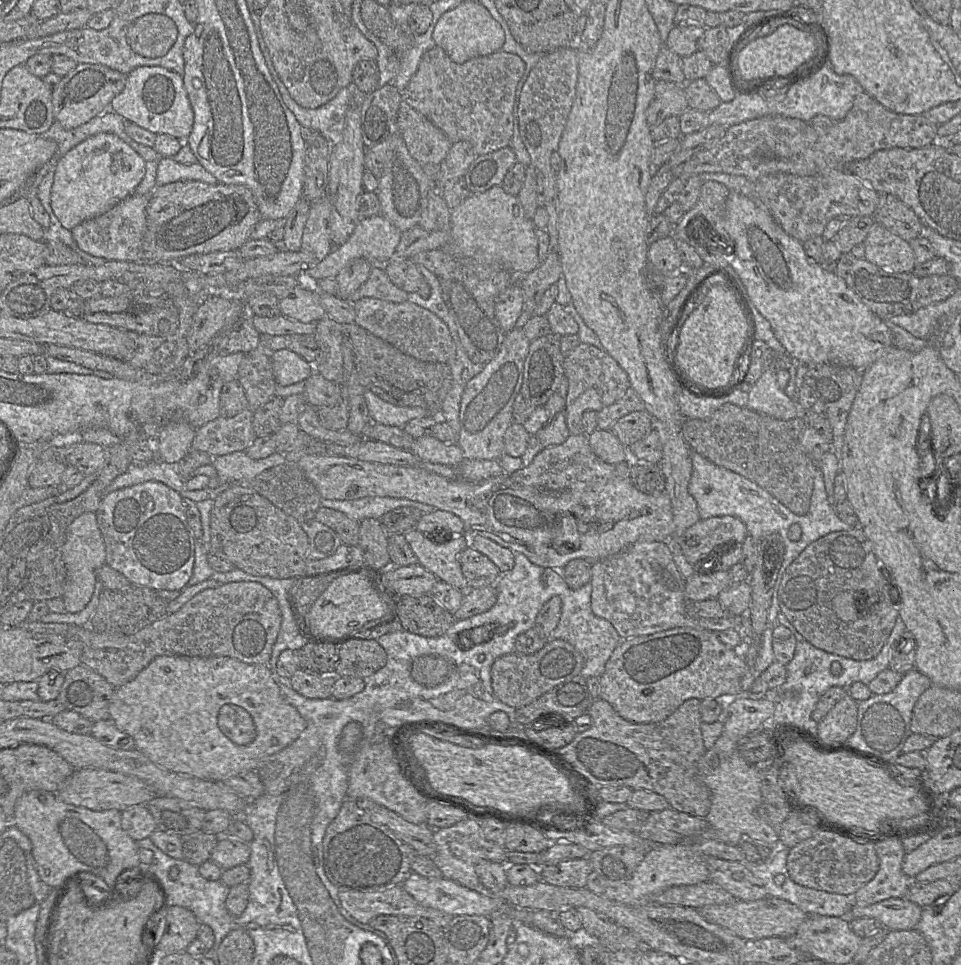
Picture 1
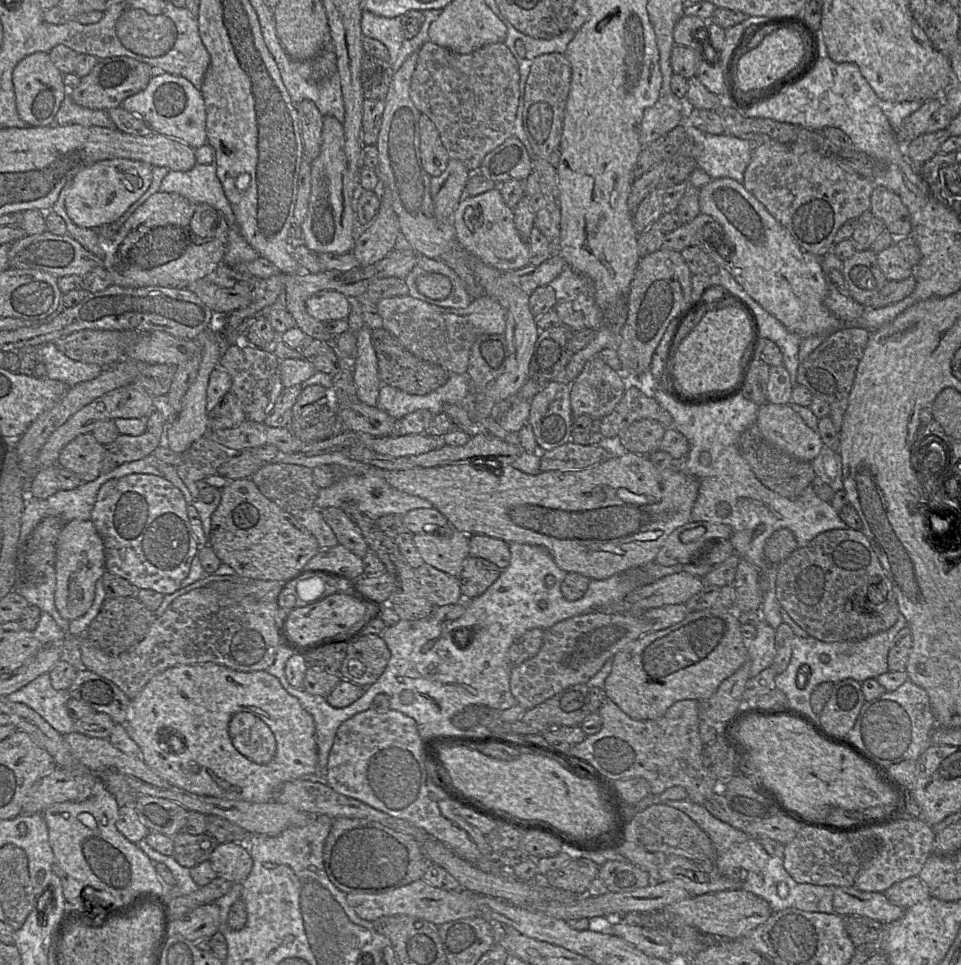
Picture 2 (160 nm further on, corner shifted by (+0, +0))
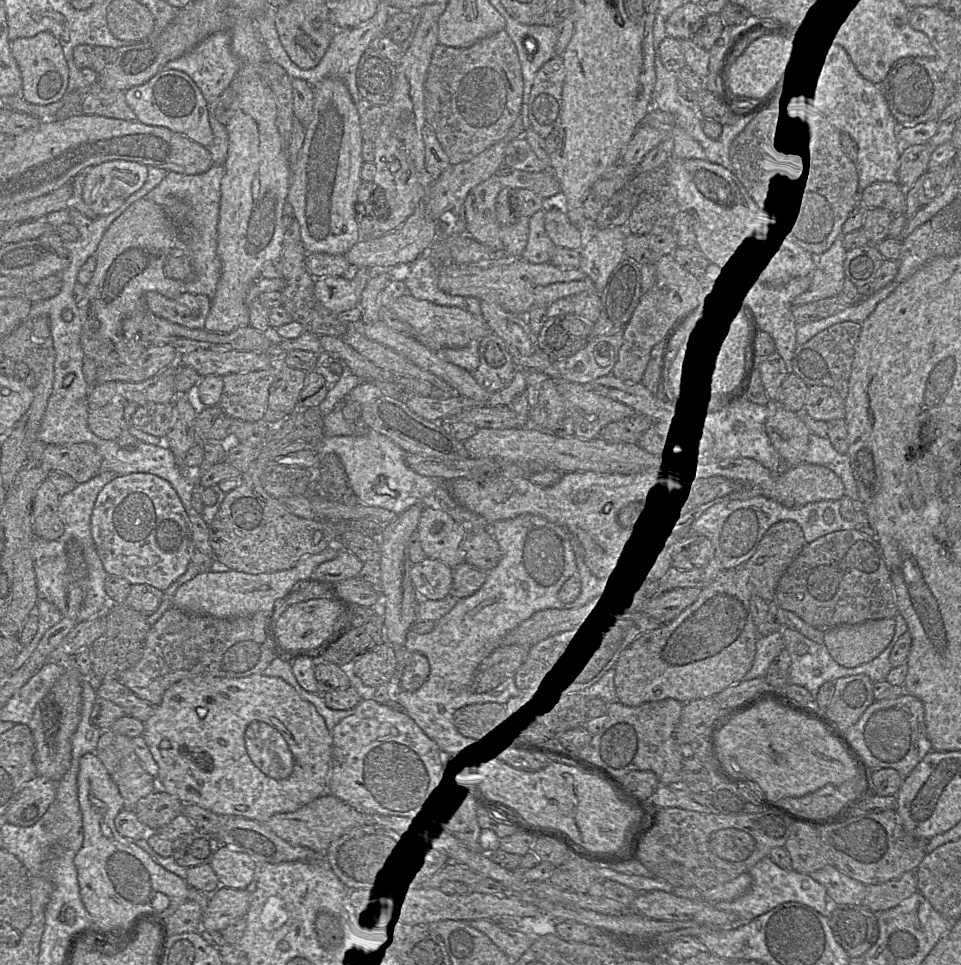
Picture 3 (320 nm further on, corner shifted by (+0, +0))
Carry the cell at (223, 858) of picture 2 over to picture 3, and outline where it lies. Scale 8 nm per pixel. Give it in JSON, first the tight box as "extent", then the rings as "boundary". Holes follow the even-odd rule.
{"extent":[210,845,257,889],"boundary":[[[226,845],[220,846],[210,865],[220,885],[233,889],[246,889],[254,880],[257,868],[250,856]]]}

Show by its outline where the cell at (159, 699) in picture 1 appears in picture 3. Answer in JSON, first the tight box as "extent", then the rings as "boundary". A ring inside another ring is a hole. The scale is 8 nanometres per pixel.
{"extent":[142,674,333,823],"boundary":[[[263,674],[243,678],[200,675],[179,681],[165,691],[161,703],[154,707],[152,716],[144,722],[142,737],[159,767],[156,777],[158,788],[178,798],[183,804],[196,804],[221,816],[242,817],[265,823],[276,814],[294,812],[328,792],[333,747],[332,733],[327,729],[323,717],[314,705],[303,700],[291,685],[279,677]]]}

